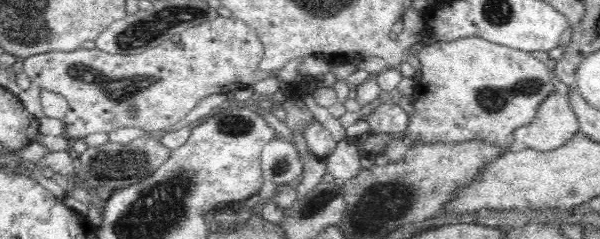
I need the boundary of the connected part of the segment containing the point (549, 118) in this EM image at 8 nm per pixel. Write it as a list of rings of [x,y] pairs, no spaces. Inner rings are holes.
[[[554,91],[540,103],[536,117],[514,131],[512,150],[553,151],[565,145],[578,131],[579,121],[568,95]]]

